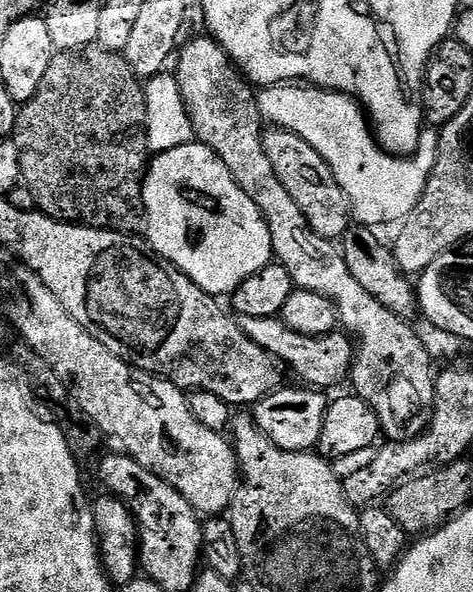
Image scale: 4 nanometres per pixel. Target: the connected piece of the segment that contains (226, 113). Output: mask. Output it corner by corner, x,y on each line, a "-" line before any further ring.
210,35
202,36
193,38
187,46
184,44
177,53
179,86
183,102
187,104
187,112
191,115
195,137
221,158
225,167
229,167
236,183
249,194
253,203
257,203
261,215
267,220
274,260
287,268
298,288
320,293
335,302
339,311
339,325
354,340
355,337
359,340
359,350
356,348
353,353
353,372
349,381
350,384
355,384
354,392
368,401
379,417
382,436
387,441
412,441
414,437
423,436
431,425
431,416
435,414
436,374
433,369
431,373
431,353
427,350
426,343
415,334
411,323
385,308
357,283
357,279
350,274
349,267
346,266
340,246
334,240
317,235
311,230
311,224
305,219
301,207
293,203
293,195
285,191
277,171
273,171
273,163
269,163
265,136
263,137
265,120
256,90
218,41

